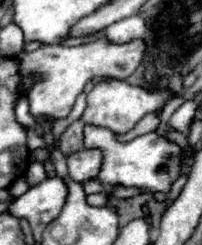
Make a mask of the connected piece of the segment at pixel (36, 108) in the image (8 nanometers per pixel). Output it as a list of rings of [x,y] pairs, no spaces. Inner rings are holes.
[[[96,39],[78,47],[64,45],[42,45],[32,53],[18,53],[22,63],[22,73],[40,73],[42,79],[34,83],[28,93],[30,113],[34,117],[68,117],[74,107],[76,97],[84,91],[84,85],[92,79],[126,79],[130,77],[146,53],[144,39],[134,39],[128,43],[112,43],[108,39]]]

